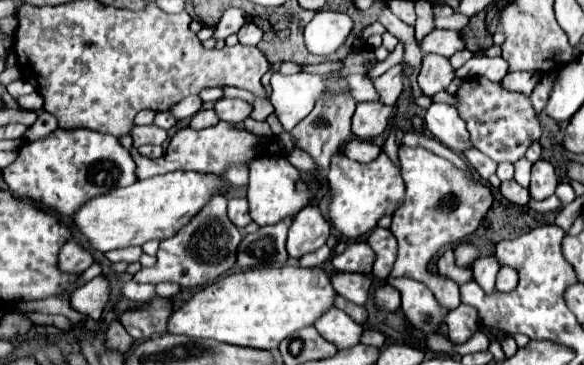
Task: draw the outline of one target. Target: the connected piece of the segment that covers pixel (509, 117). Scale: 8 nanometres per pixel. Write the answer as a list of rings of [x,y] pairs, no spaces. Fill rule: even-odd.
[[[484,77],[466,79],[458,95],[460,95],[458,113],[466,121],[466,129],[470,133],[474,147],[482,151],[486,157],[490,157],[492,161],[516,163],[524,155],[528,145],[540,139],[542,129],[526,95],[510,93],[502,89],[500,83],[492,83]]]

